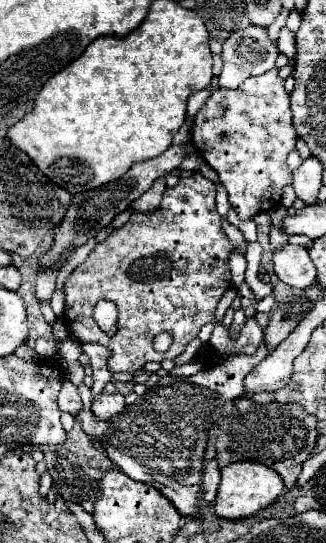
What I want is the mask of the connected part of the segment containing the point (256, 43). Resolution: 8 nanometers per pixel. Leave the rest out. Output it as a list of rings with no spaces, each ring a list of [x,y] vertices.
[[[248,26],[232,32],[224,42],[224,68],[218,76],[218,86],[238,88],[248,76],[268,72],[276,62],[278,50],[262,26]]]

